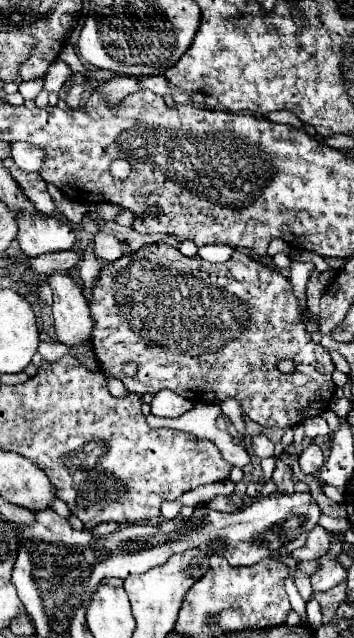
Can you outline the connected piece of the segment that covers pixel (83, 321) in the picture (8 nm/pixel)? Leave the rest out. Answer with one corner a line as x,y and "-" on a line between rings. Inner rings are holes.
54,270
46,276
46,284
54,294
54,328
62,344
80,344
92,334
92,316
82,296
82,286
70,272

